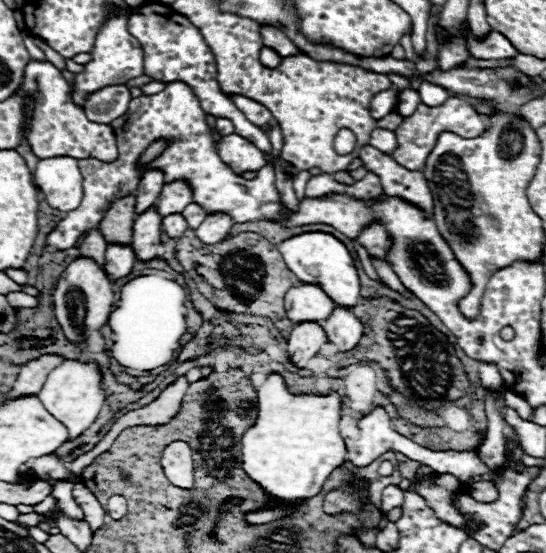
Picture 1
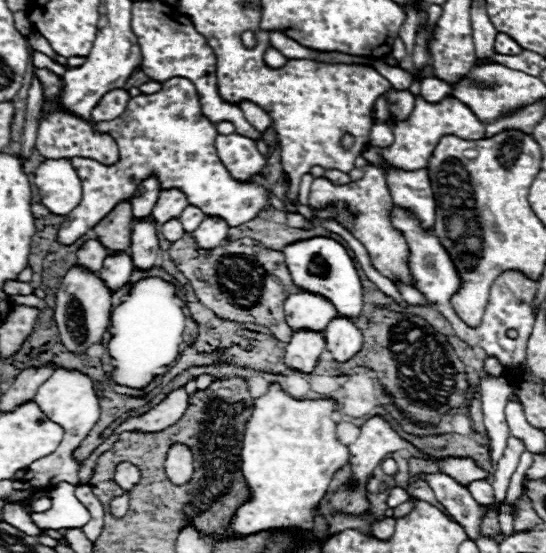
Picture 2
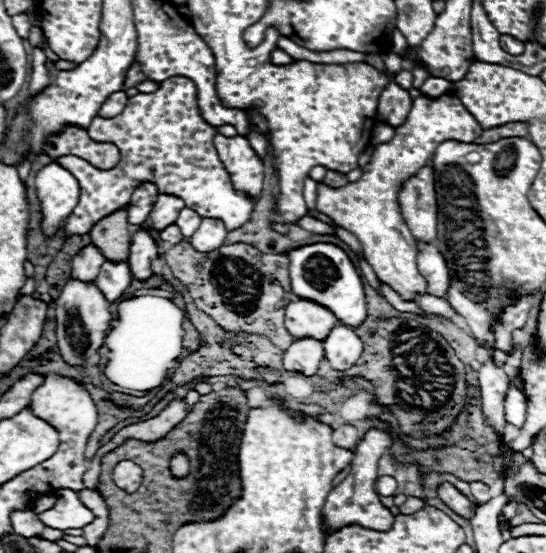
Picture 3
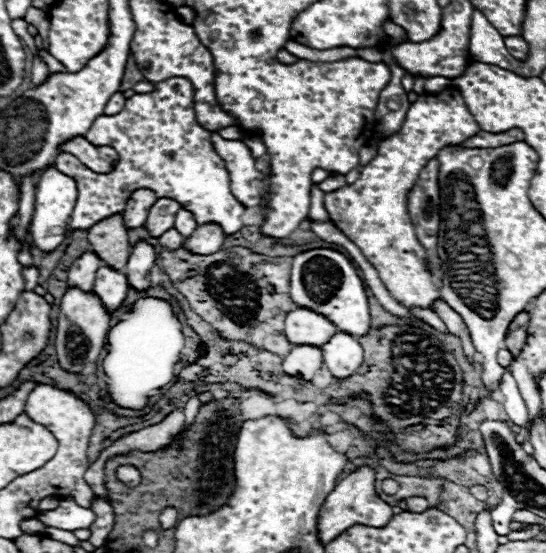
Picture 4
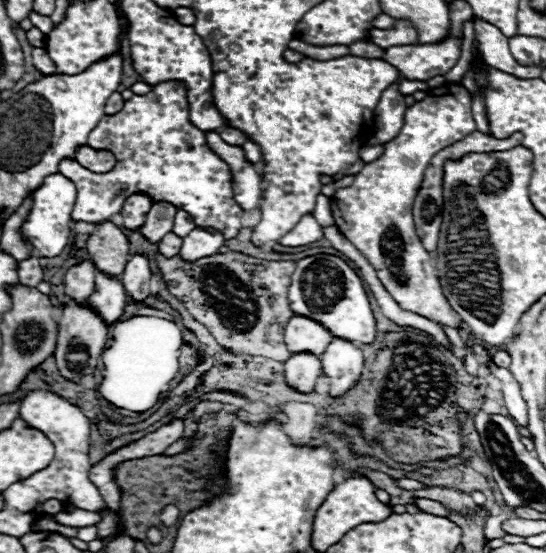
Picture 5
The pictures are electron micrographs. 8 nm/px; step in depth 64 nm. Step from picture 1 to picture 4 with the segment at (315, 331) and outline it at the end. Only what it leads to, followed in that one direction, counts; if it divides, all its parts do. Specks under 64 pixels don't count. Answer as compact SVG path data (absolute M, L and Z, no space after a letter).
M292 346L284 356L284 372L304 380L312 380L322 366L322 350L318 346Z

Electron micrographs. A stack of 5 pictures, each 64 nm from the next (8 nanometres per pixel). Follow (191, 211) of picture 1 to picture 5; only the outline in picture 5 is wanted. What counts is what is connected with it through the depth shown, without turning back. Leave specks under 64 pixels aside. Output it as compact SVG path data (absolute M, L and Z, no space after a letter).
M178 210L176 216L174 216L174 228L172 228L172 232L178 234L180 238L184 238L184 236L190 234L194 228L196 228L196 224L192 222L190 214L184 212L184 210Z

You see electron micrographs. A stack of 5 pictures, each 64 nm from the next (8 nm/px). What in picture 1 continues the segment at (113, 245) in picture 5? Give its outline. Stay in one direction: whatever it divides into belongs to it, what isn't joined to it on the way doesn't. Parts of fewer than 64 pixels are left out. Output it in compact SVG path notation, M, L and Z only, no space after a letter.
M130 194L112 202L108 214L104 214L98 228L102 230L108 242L130 244L134 220L136 220L136 198Z

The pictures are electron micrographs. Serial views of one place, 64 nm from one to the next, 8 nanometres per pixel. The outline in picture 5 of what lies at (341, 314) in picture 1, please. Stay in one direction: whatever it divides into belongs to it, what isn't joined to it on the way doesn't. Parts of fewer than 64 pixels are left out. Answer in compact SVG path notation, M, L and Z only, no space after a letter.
M334 338L322 354L322 372L330 378L330 394L338 396L352 388L362 374L364 356L354 342Z

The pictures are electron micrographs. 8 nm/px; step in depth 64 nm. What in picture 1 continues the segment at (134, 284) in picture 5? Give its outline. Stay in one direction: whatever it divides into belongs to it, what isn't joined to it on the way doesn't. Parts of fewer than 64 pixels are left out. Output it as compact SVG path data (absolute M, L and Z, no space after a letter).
M150 206L144 214L138 214L138 218L134 220L132 250L136 252L138 260L156 258L160 234L162 234L162 216L158 214L156 206Z

